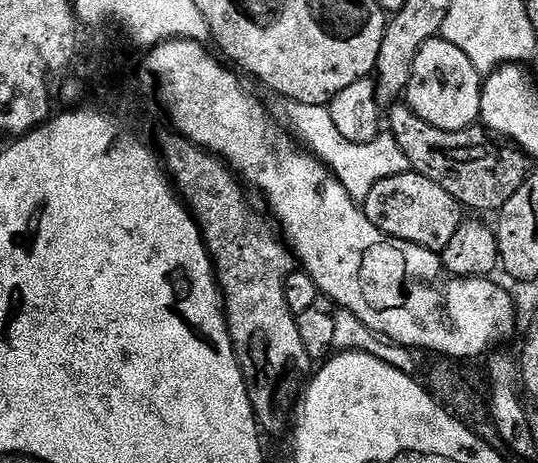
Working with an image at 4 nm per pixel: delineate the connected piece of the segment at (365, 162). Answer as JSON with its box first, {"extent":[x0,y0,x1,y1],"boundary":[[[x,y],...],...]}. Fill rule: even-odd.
{"extent":[285,102,411,202],"boundary":[[[290,102],[285,107],[286,116],[290,119],[291,126],[294,127],[293,135],[333,172],[335,178],[344,186],[344,190],[348,190],[352,199],[364,202],[368,194],[372,194],[372,186],[376,186],[376,182],[384,178],[392,178],[401,172],[411,171],[408,158],[391,134],[380,134],[372,142],[363,144],[348,142],[344,134],[336,130],[327,105]]]}

